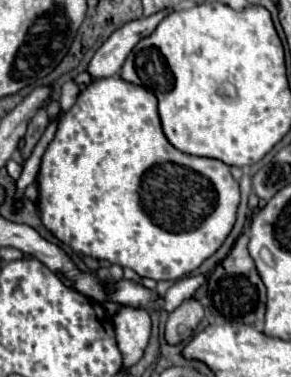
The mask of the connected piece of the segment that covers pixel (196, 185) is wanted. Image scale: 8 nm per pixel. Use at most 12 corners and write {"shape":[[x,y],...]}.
{"shape":[[94,80],[42,158],[80,256],[184,278],[238,182],[172,148],[156,96]]}

